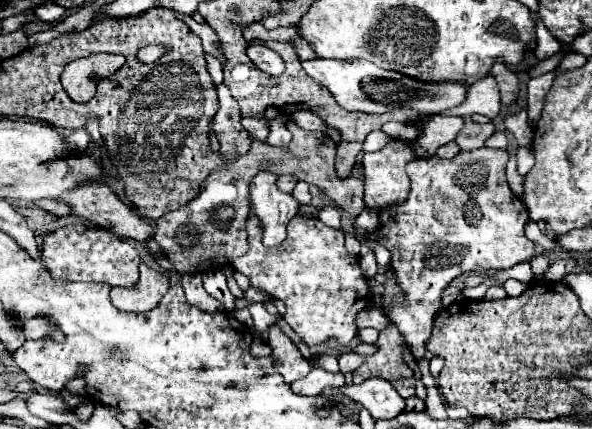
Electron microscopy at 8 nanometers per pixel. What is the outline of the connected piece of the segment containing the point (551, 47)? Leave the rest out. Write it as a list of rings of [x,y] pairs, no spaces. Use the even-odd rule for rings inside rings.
[[[538,17],[538,27],[536,27],[536,35],[538,35],[538,41],[536,41],[536,49],[534,49],[534,55],[542,61],[542,59],[548,59],[552,55],[556,55],[562,45],[560,41],[546,29],[546,25],[542,23],[542,19]]]

